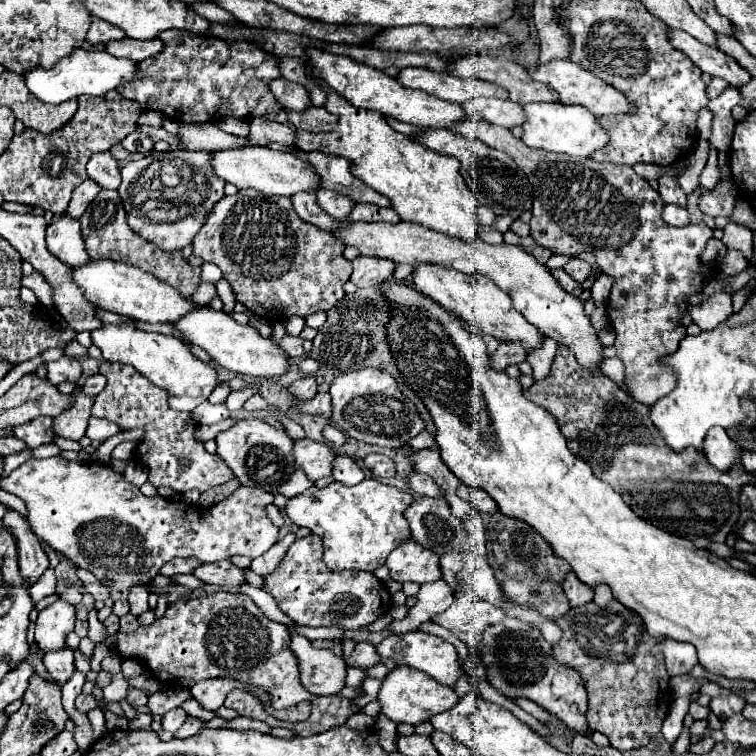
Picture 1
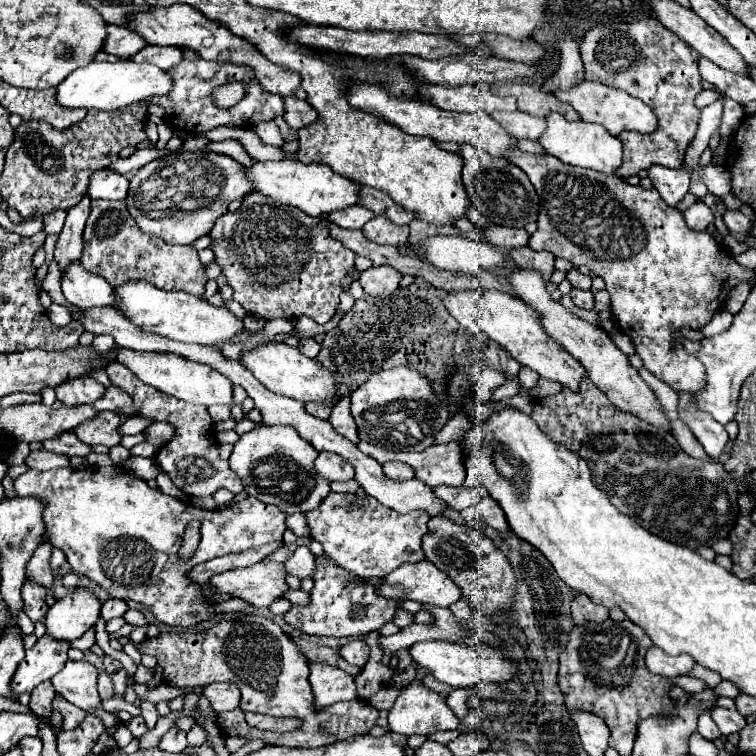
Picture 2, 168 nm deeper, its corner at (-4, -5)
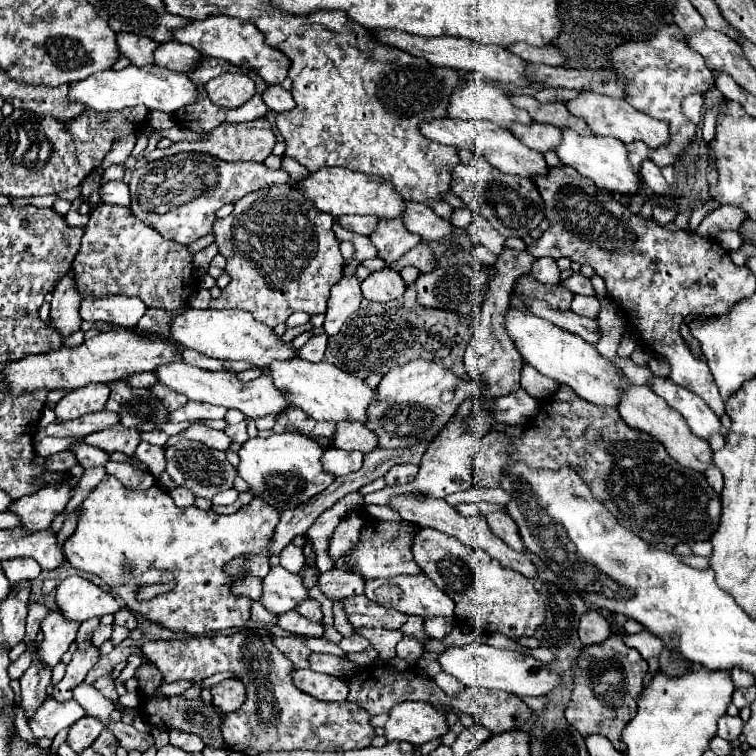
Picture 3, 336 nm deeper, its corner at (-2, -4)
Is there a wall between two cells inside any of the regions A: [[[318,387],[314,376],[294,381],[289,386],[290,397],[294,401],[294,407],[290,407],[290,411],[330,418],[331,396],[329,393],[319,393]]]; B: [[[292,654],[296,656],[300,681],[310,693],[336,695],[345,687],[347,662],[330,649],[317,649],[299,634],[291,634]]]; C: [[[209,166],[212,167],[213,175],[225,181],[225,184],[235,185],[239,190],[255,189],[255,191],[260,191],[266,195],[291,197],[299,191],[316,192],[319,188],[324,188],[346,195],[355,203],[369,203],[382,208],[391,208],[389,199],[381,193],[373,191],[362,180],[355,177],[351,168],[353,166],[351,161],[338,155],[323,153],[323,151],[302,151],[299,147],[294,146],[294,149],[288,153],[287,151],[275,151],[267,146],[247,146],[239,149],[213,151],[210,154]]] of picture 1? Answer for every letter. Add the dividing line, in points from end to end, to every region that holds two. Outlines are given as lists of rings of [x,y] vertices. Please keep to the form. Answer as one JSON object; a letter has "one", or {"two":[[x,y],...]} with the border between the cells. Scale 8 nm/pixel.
{"A":{"two":[[318,392],[310,398],[299,398],[295,394],[291,394]]},"B":"one","C":{"two":[[290,153],[304,161],[312,169],[316,174],[319,187]]}}

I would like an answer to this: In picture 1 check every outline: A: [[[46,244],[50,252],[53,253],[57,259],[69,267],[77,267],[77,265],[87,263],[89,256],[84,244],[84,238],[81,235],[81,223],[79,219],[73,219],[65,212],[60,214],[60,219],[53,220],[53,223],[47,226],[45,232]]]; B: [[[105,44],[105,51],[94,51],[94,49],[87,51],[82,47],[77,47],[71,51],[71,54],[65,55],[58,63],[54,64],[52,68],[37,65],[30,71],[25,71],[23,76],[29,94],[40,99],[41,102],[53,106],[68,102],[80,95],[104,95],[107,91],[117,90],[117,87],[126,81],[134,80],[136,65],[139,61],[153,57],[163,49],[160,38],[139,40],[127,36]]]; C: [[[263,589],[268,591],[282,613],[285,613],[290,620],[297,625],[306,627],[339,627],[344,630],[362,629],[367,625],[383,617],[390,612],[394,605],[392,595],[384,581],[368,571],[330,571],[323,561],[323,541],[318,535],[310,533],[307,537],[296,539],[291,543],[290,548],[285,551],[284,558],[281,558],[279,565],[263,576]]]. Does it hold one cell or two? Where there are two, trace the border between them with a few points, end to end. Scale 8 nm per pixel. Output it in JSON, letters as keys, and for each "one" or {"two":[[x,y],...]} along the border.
{"A":"one","B":{"two":[[105,51],[113,56],[131,58],[137,63]]},"C":"one"}

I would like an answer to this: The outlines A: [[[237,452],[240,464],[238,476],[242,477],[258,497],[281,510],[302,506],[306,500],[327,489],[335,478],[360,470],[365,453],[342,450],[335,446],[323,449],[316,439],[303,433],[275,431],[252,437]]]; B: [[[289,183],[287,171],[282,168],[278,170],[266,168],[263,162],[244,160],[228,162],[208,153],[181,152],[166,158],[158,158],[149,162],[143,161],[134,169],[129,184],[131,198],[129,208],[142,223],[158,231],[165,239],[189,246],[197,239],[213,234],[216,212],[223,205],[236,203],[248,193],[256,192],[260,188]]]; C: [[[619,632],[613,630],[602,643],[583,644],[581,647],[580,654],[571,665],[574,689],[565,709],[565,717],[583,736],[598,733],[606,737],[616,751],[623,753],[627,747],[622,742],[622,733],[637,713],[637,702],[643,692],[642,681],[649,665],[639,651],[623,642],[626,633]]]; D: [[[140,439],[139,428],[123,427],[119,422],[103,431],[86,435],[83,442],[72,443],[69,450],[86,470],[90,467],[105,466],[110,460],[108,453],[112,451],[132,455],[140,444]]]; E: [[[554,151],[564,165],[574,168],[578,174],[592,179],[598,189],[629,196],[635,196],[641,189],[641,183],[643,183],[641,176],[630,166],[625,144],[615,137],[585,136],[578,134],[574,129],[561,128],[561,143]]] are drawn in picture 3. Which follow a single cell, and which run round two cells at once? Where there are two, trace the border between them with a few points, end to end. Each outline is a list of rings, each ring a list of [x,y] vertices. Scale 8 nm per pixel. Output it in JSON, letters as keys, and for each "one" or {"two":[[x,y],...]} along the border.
{"A":{"two":[[324,449],[320,458],[320,464],[328,473],[335,477]]},"B":"one","C":"one","D":{"two":[[83,442],[102,448],[107,453]]},"E":"one"}

